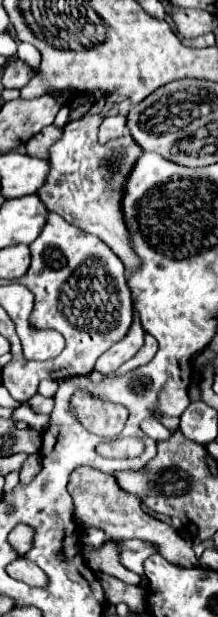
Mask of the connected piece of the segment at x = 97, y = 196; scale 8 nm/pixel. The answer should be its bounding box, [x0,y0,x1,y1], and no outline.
[37,114,143,274]

